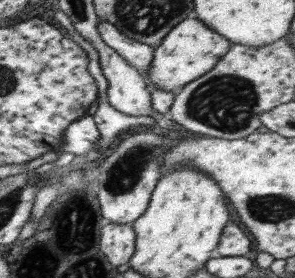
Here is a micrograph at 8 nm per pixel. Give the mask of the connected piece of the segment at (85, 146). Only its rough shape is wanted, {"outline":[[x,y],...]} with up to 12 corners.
{"outline":[[88,114],[63,131],[61,153],[87,155],[99,140]]}

